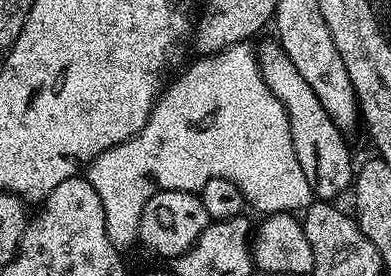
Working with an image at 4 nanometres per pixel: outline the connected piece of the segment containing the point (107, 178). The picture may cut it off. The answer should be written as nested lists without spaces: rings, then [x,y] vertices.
[[[240,43],[219,53],[200,56],[200,61],[191,66],[188,64],[178,74],[180,77],[160,92],[147,126],[91,162],[85,176],[101,198],[101,207],[105,207],[105,231],[115,249],[126,251],[131,244],[136,244],[141,211],[145,211],[145,203],[149,203],[160,189],[198,193],[209,179],[220,177],[229,179],[229,183],[237,183],[248,206],[252,210],[255,208],[259,215],[294,214],[311,204],[311,188],[305,179],[305,171],[301,171],[301,163],[297,163],[297,151],[293,151],[287,108],[265,83],[256,50],[251,47]]]

